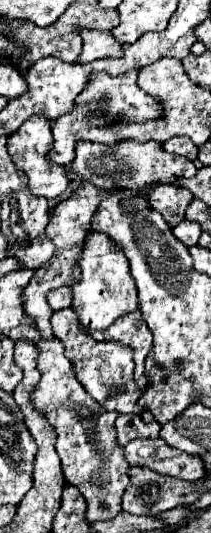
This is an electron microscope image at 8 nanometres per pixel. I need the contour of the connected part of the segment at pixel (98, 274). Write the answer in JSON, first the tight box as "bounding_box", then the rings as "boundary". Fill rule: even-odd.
{"bounding_box":[72,231,138,331],"boundary":[[[96,231],[88,233],[78,265],[82,271],[82,279],[78,283],[72,283],[72,309],[76,311],[80,323],[84,323],[90,329],[104,331],[108,325],[114,323],[114,319],[138,309],[138,291],[130,275],[128,259],[122,255],[120,247],[110,237]]]}

